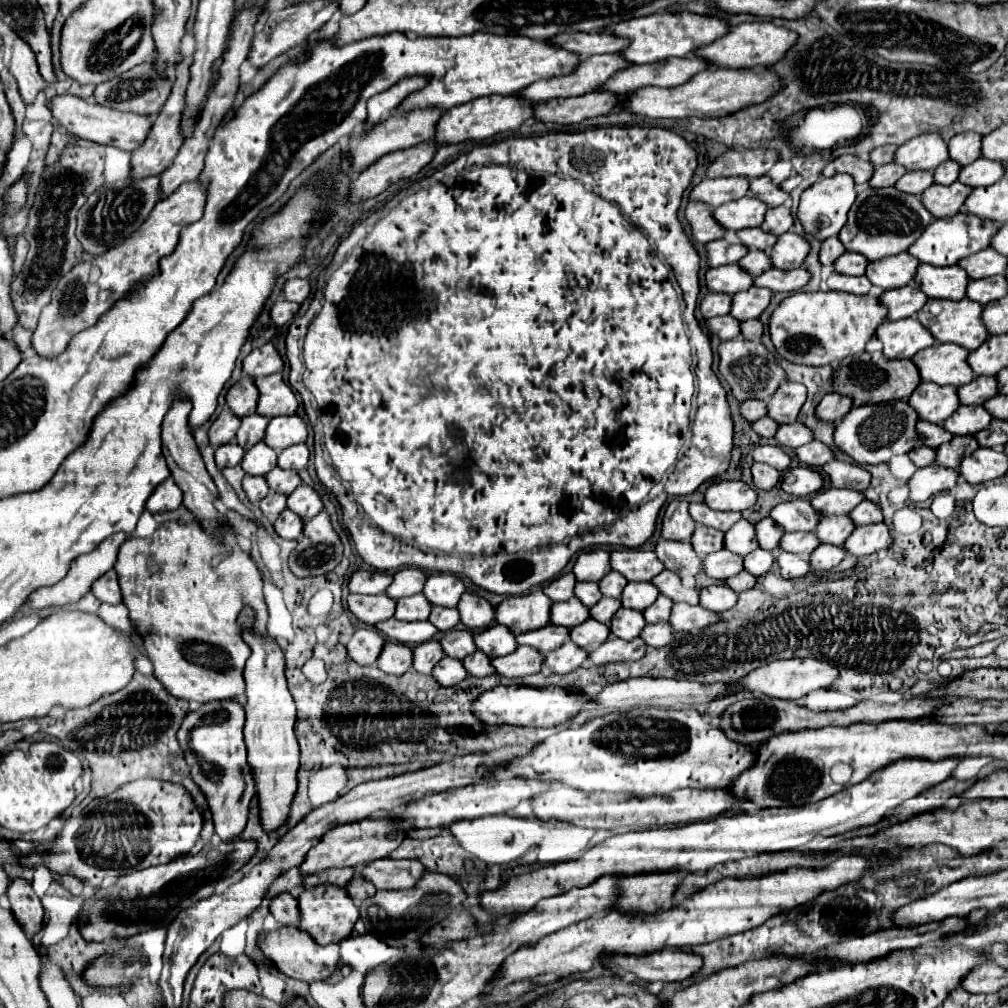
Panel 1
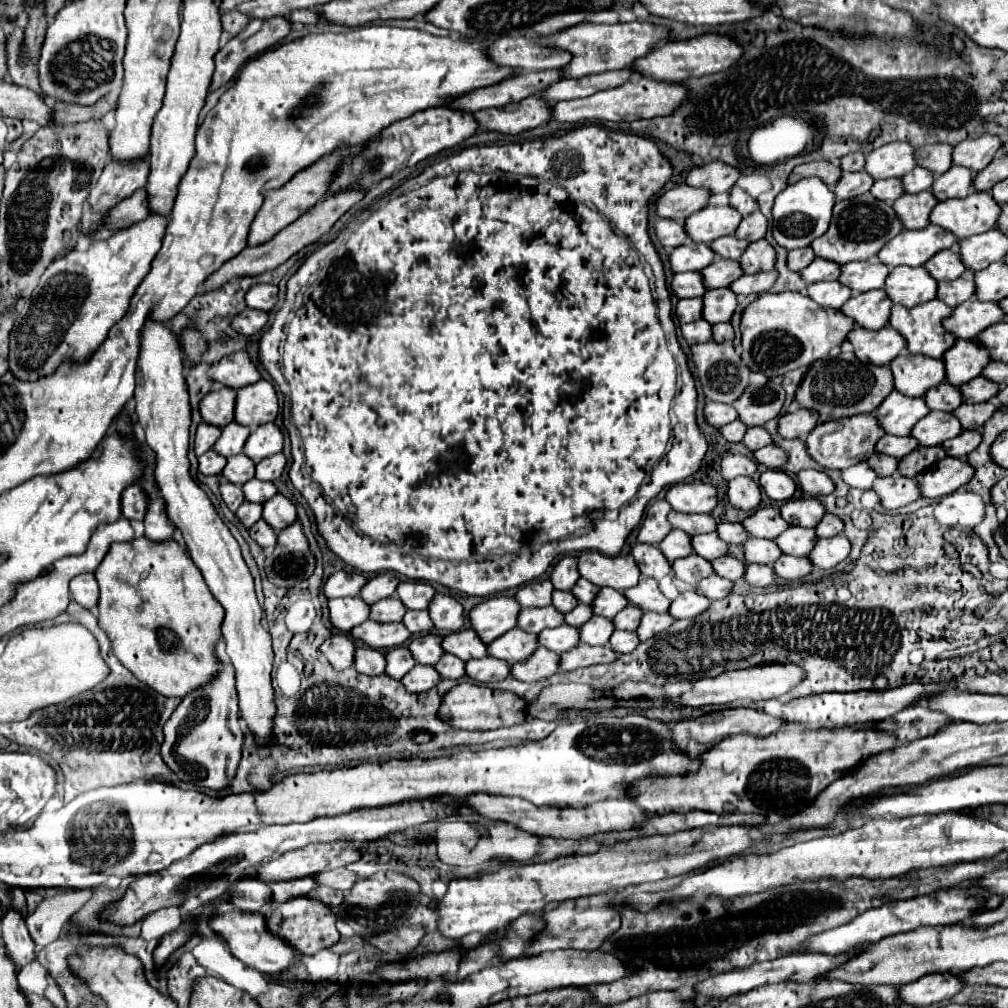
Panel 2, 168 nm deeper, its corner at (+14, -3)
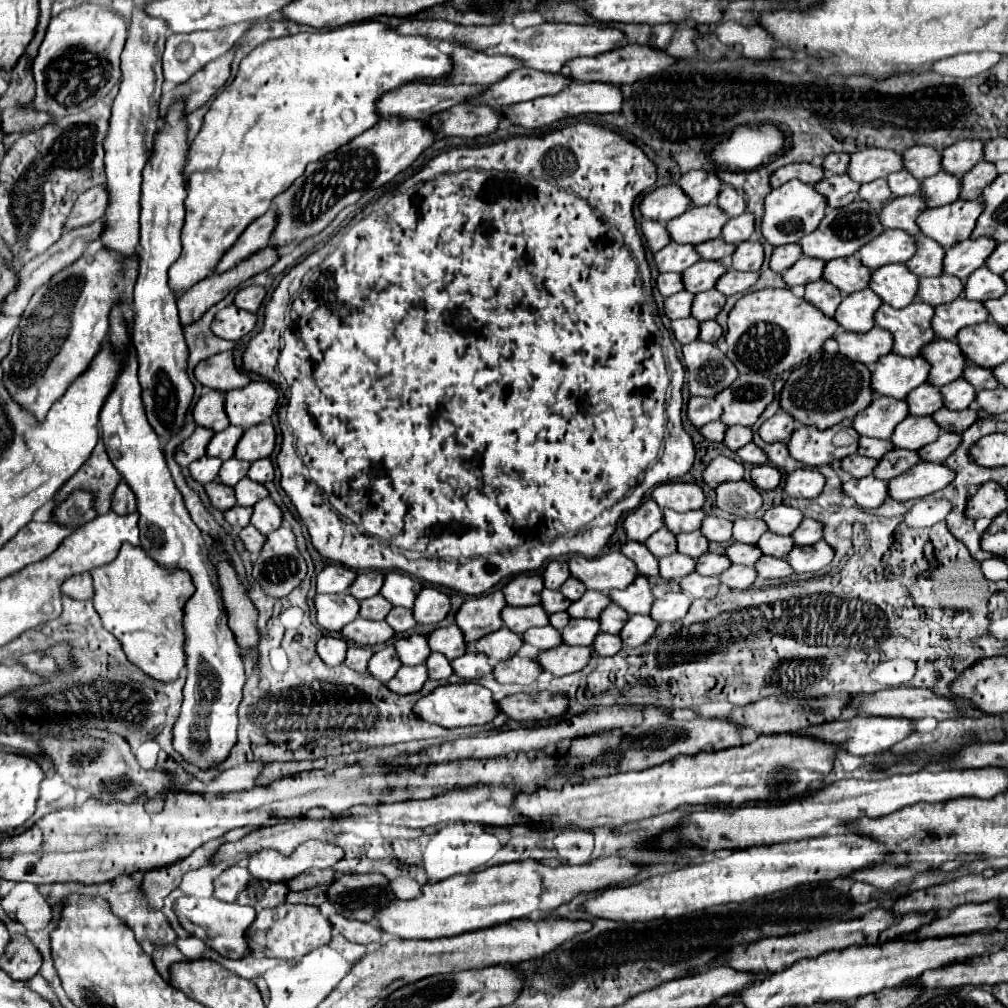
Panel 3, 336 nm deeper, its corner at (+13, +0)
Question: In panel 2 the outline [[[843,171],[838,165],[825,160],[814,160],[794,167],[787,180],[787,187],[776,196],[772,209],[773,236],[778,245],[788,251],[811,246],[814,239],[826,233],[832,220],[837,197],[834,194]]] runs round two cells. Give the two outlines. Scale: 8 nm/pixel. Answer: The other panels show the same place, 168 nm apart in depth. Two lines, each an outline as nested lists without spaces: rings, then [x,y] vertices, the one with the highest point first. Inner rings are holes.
[[[814,160],[814,162],[806,162],[794,167],[787,184],[797,183],[807,177],[819,177],[823,183],[834,190],[842,174],[843,171],[838,165],[834,165],[830,161]]]
[[[807,177],[797,183],[787,184],[786,189],[776,196],[772,209],[775,241],[788,251],[811,246],[814,239],[824,235],[829,228],[836,200],[833,189],[819,177]]]

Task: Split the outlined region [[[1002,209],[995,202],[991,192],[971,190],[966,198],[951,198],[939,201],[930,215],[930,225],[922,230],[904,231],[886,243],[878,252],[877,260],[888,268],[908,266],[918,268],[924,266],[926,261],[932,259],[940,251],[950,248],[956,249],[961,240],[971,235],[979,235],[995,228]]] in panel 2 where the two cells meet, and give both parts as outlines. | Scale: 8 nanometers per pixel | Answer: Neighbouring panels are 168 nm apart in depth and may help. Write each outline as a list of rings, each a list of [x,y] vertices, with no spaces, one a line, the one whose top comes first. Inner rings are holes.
[[[971,190],[966,198],[939,201],[930,215],[930,224],[939,225],[964,240],[995,228],[1002,209],[991,192]]]
[[[930,224],[922,230],[904,231],[886,243],[878,252],[877,260],[888,268],[908,266],[918,268],[940,251],[956,249],[961,240],[939,225]]]

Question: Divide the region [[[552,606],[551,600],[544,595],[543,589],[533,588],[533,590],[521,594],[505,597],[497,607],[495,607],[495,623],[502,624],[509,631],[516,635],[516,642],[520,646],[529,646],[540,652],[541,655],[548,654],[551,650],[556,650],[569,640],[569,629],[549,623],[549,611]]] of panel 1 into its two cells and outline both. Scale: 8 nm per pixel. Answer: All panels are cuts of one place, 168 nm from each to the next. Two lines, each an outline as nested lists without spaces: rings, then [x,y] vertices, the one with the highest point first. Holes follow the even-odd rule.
[[[533,588],[521,595],[505,597],[495,607],[495,623],[509,628],[514,635],[543,628],[549,623],[551,606],[552,602],[543,589]]]
[[[551,623],[543,626],[543,628],[516,635],[516,642],[520,646],[532,647],[541,655],[548,654],[551,650],[556,650],[566,640],[569,640],[569,629],[555,626],[555,624]]]

